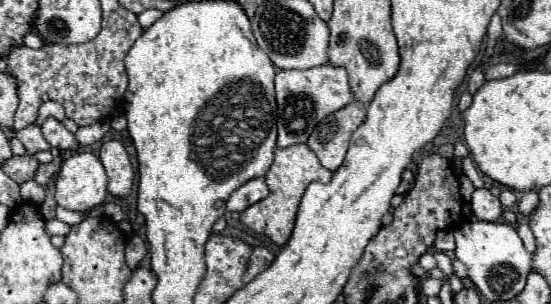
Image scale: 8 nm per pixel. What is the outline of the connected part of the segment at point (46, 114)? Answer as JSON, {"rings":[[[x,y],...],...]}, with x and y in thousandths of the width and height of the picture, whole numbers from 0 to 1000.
{"rings":[[[82,336],[74,355],[71,355],[71,382],[67,382],[67,408],[74,408],[78,395],[85,388],[103,388],[103,395],[114,395],[118,388],[118,368],[114,368],[114,349],[107,336]]]}

